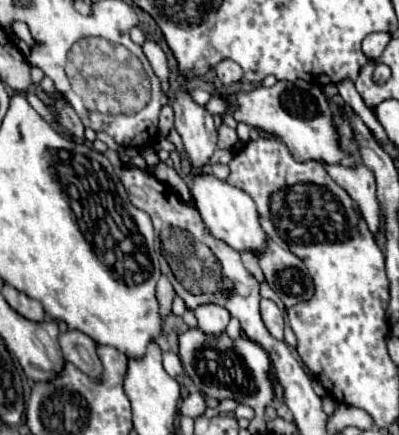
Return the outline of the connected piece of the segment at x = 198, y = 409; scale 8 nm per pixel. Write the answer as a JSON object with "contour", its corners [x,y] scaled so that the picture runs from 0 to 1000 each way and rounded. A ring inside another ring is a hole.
{"contour":[[[476,903],[451,931],[451,949],[466,959],[481,959],[481,963],[511,954],[511,940],[516,940],[516,926],[501,903]]]}

